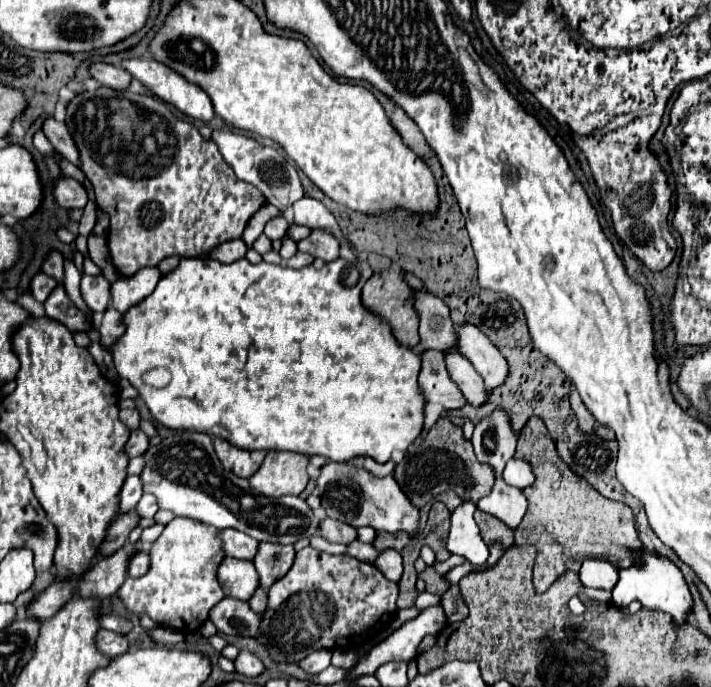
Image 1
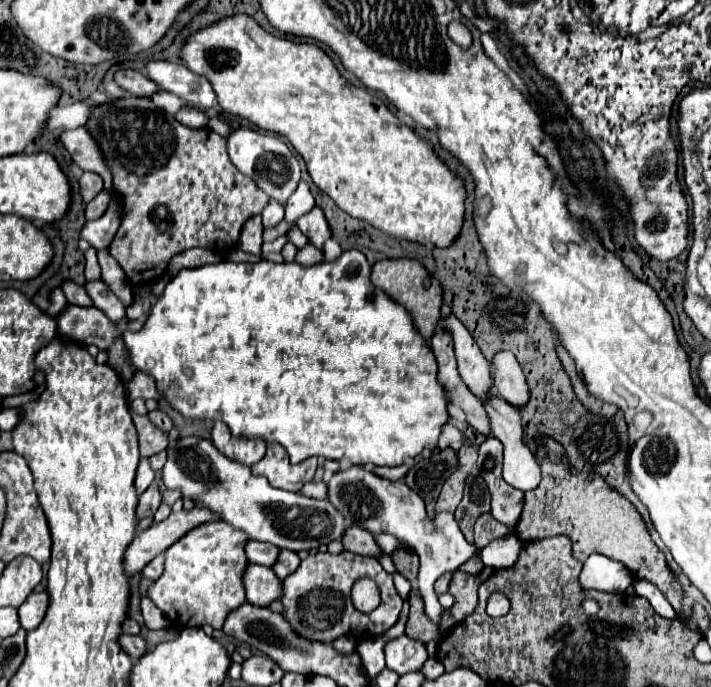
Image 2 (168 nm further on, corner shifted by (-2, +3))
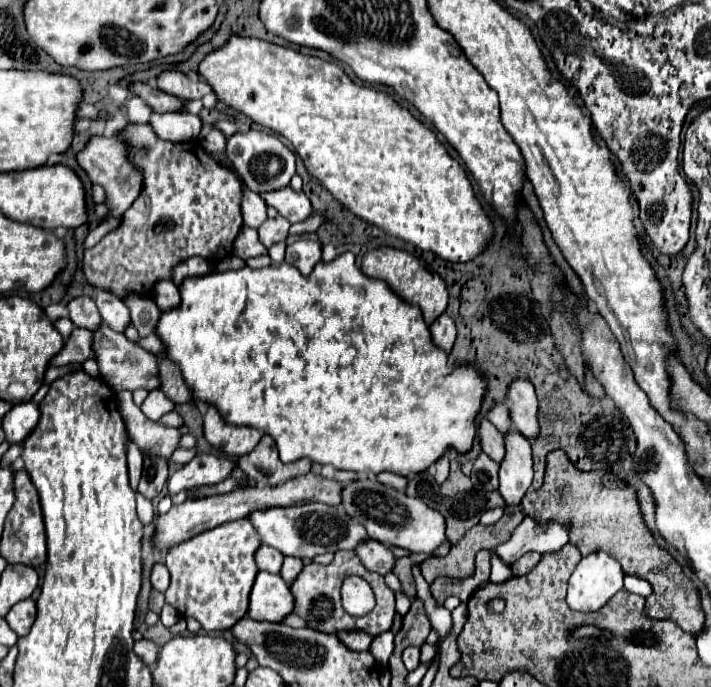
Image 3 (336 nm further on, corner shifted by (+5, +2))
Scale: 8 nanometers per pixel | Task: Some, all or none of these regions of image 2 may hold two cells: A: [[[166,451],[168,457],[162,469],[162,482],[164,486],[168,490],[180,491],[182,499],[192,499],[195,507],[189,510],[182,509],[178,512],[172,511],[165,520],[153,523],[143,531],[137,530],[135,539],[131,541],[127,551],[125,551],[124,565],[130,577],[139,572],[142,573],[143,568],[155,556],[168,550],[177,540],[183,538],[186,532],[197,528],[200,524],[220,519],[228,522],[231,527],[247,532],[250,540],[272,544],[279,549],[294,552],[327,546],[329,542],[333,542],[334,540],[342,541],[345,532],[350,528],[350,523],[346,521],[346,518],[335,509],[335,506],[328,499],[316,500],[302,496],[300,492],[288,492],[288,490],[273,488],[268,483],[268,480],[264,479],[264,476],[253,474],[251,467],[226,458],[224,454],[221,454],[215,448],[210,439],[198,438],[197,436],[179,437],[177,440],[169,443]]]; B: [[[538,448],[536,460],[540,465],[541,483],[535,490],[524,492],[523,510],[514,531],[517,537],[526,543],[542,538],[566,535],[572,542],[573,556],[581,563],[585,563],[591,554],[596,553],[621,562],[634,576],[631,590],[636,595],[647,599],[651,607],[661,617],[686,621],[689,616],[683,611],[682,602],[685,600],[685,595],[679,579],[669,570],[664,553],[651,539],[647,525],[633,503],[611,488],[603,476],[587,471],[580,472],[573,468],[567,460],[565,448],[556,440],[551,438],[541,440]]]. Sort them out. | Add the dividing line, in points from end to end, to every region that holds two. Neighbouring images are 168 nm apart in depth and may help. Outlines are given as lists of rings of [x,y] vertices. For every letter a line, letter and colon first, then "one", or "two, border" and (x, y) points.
A: two, border (195, 506), (205, 506), (220, 518)
B: two, border (634, 579), (643, 578), (653, 583), (665, 596), (678, 618)

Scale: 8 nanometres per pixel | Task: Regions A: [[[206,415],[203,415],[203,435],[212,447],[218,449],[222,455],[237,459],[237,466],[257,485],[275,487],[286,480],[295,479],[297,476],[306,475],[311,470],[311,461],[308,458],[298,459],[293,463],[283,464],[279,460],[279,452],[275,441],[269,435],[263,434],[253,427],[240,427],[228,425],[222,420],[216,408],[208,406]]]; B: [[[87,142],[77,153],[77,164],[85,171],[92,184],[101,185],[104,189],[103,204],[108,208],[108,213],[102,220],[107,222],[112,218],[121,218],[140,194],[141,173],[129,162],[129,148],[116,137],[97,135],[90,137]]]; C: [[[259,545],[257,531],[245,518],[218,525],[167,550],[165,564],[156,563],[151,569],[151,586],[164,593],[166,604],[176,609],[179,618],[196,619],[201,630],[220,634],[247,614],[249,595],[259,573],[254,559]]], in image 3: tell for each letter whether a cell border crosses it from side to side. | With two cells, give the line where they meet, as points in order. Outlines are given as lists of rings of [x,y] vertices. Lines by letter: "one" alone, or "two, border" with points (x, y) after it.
A: two, border (263, 434), (249, 452), (237, 459)
B: one
C: two, border (165, 563), (170, 578), (164, 592)

